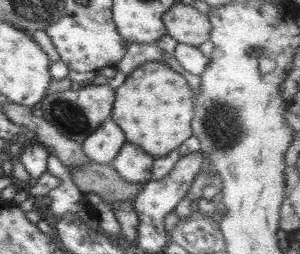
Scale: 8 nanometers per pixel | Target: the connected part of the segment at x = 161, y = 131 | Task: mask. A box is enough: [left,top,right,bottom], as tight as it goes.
[110,61,193,158]

